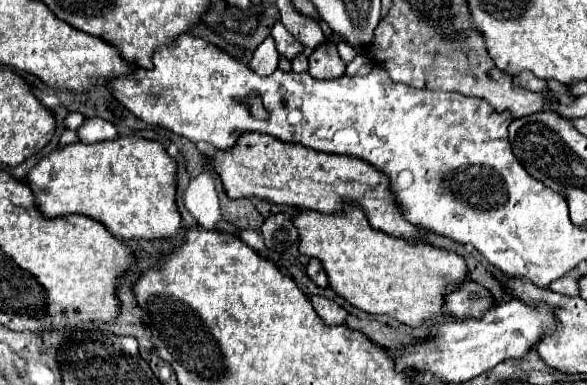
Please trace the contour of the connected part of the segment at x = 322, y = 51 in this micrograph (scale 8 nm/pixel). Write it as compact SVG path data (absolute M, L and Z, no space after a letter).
M325 40L309 56L309 74L313 78L339 78L345 74L345 62L337 54L337 46L331 40Z

